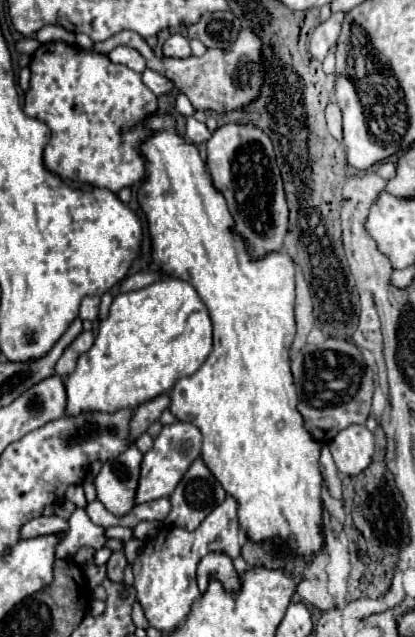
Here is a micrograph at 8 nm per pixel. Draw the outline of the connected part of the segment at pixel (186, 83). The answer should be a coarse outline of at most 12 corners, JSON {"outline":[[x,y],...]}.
{"outline":[[242,29],[228,51],[160,59],[134,31],[96,43],[134,47],[196,111],[246,109],[262,89],[262,41]]}

